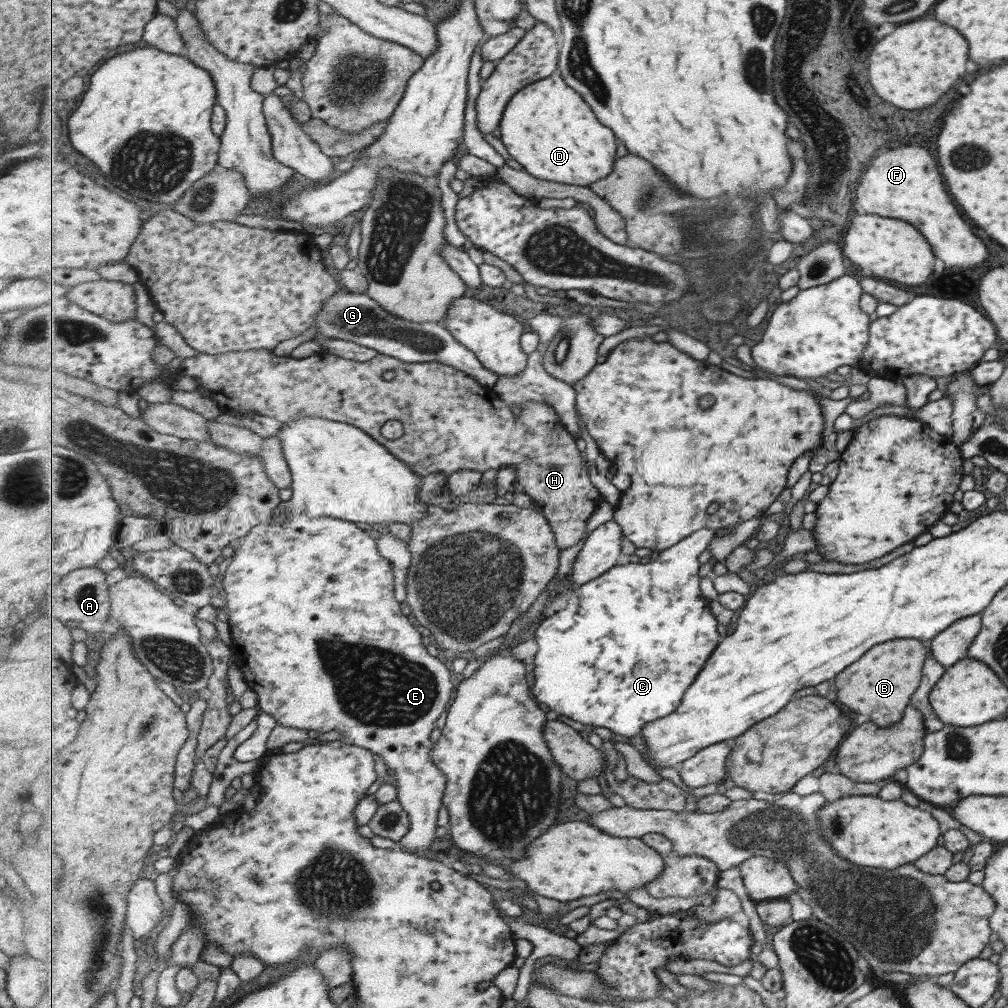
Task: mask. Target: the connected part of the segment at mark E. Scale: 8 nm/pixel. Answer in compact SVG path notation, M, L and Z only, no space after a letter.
M275 511L272 514L272 519L267 522L257 526L254 526L247 536L244 536L243 539L240 539L238 545L235 546L234 555L231 558L232 561L230 565L227 567L225 575L220 578L220 586L221 593L226 599L227 602L227 611L229 612L228 623L231 630L231 640L232 647L234 648L234 656L235 662L238 664L238 667L242 669L245 680L247 684L249 684L250 688L253 689L258 695L257 706L260 710L264 710L268 712L267 714L271 714L275 720L277 720L277 724L283 726L291 726L291 728L301 728L305 730L315 730L319 733L331 732L331 730L337 730L344 734L344 740L347 742L351 742L353 745L358 747L363 747L369 749L373 753L377 753L384 760L385 764L387 764L387 768L393 769L395 772L394 780L397 782L397 786L399 787L399 800L403 805L403 808L409 813L411 819L411 826L409 832L399 841L398 845L403 846L407 851L410 851L411 854L413 852L421 852L422 850L427 850L431 844L433 844L433 840L435 840L435 832L437 832L438 826L438 816L439 810L443 808L444 804L444 792L446 789L446 778L445 775L442 774L441 769L437 768L437 765L432 761L432 750L435 742L431 742L429 738L431 738L431 732L433 732L433 728L436 727L437 719L443 714L443 712L448 712L448 707L451 705L451 700L453 700L453 680L451 680L451 670L438 660L437 657L434 657L432 653L428 651L428 647L423 644L423 636L421 632L411 624L411 620L407 618L407 615L403 614L403 610L401 610L401 601L397 600L396 597L396 584L395 584L395 575L394 570L391 568L391 563L387 558L385 558L380 553L380 544L378 540L375 538L371 538L367 531L362 530L351 521L336 519L333 517L315 517L315 516L297 516L292 517L291 515L278 515L278 512Z

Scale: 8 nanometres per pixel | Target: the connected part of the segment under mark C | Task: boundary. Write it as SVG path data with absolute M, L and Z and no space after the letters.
M704 528L694 532L679 544L660 551L654 561L650 561L647 564L631 564L625 561L615 568L611 568L609 572L594 578L591 582L577 587L567 601L567 606L558 610L554 615L545 618L535 630L535 639L538 642L539 650L533 660L533 673L536 679L533 687L533 696L536 696L543 706L557 714L563 714L577 722L589 724L593 727L607 727L622 739L629 736L639 736L639 734L642 734L644 726L648 726L650 722L665 718L676 712L676 709L682 703L683 696L691 688L691 684L697 680L697 674L703 670L705 662L709 660L709 656L715 652L719 642L722 641L721 634L717 630L719 628L719 620L713 616L713 612L709 608L709 602L705 600L703 590L699 586L701 584L699 577L699 568L701 568L700 556L708 550L709 543L715 536L717 536L717 530Z

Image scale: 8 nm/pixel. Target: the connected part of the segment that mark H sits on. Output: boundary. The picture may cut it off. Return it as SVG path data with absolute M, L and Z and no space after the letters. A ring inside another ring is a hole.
M255 349L250 351L226 352L218 355L199 352L196 357L184 359L179 369L180 374L192 376L195 380L198 380L200 386L204 388L202 392L213 399L225 413L231 414L231 412L234 412L234 414L245 414L246 412L256 412L263 416L272 416L282 423L296 420L296 418L304 418L304 416L318 416L319 418L326 418L327 420L345 422L353 426L357 425L357 428L361 428L361 430L367 432L372 438L379 441L380 444L383 444L393 453L393 456L397 456L401 462L405 462L413 472L419 473L422 478L437 472L443 472L447 474L447 476L451 476L451 474L459 472L460 470L474 471L482 474L487 472L487 470L497 471L505 468L513 468L517 474L515 487L518 485L522 486L523 493L531 497L538 506L538 509L548 517L548 521L552 524L553 530L555 531L557 544L563 550L565 550L565 548L571 548L571 546L575 546L577 542L583 540L583 536L587 534L587 522L589 522L589 518L593 516L593 512L599 508L601 494L599 494L599 490L593 486L593 482L591 482L591 478L589 478L589 466L586 465L587 461L585 457L581 458L581 453L583 452L577 448L577 442L575 442L576 438L568 432L566 425L562 423L560 416L548 402L528 400L521 404L519 409L514 409L504 400L500 400L493 388L483 386L476 378L469 376L466 372L454 366L443 364L442 362L406 363L394 356L387 356L381 353L376 353L375 357L369 361L358 362L324 353L322 350L310 357L295 359L290 355L275 356L273 351L269 349ZM387 370L394 370L395 374L389 382L383 378L383 374L385 374ZM393 419L403 424L404 435L397 440L389 441L381 434L381 428L385 426L385 422L389 422L389 420Z

